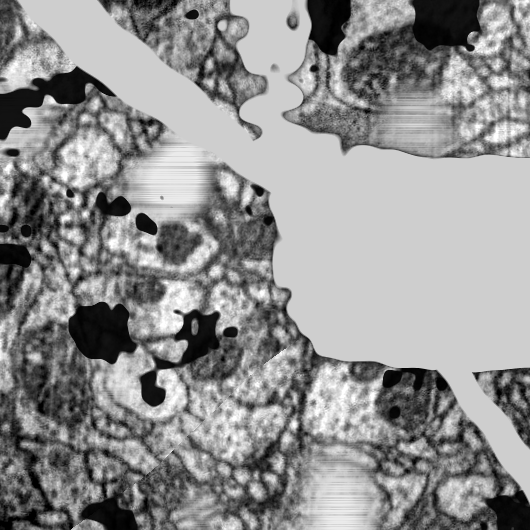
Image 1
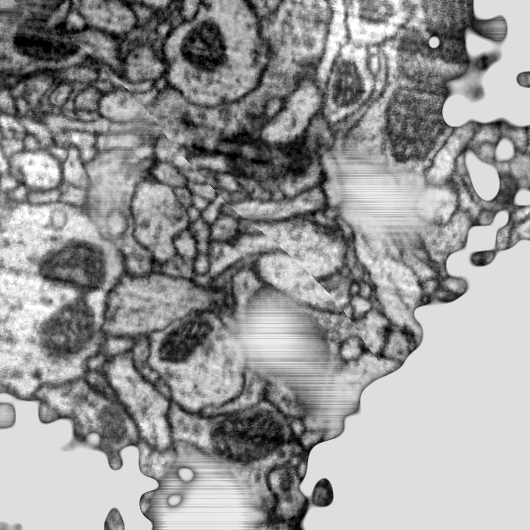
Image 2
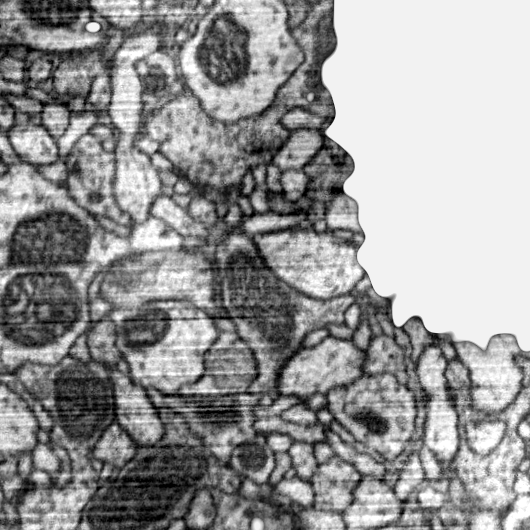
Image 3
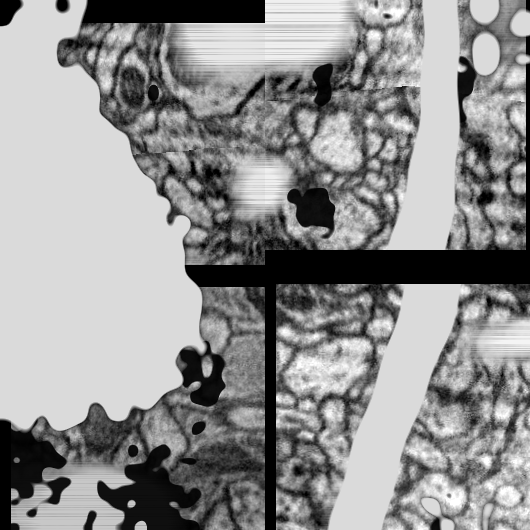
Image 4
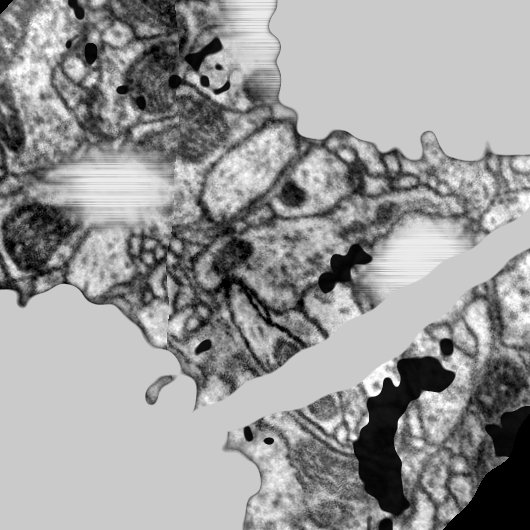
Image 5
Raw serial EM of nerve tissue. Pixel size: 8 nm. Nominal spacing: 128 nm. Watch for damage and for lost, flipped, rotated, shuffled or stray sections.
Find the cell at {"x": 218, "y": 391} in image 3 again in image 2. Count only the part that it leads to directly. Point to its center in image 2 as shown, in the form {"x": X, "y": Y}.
{"x": 253, "y": 390}

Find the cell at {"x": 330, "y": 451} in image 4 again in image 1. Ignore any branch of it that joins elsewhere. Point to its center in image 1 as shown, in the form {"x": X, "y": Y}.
{"x": 226, "y": 361}

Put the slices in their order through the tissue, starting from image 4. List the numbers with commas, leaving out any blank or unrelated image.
4, 3, 2, 5, 1

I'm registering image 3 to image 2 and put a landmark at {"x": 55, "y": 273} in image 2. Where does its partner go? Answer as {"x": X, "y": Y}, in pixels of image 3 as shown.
{"x": 32, "y": 245}

